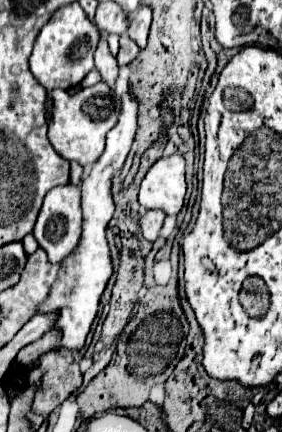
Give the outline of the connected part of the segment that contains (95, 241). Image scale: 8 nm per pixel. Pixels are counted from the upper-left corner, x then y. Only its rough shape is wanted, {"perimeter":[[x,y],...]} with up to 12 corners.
{"perimeter":[[121,96],[105,152],[81,182],[83,236],[39,312],[61,312],[57,348],[83,348],[113,272],[111,176],[127,160],[139,100]]}

